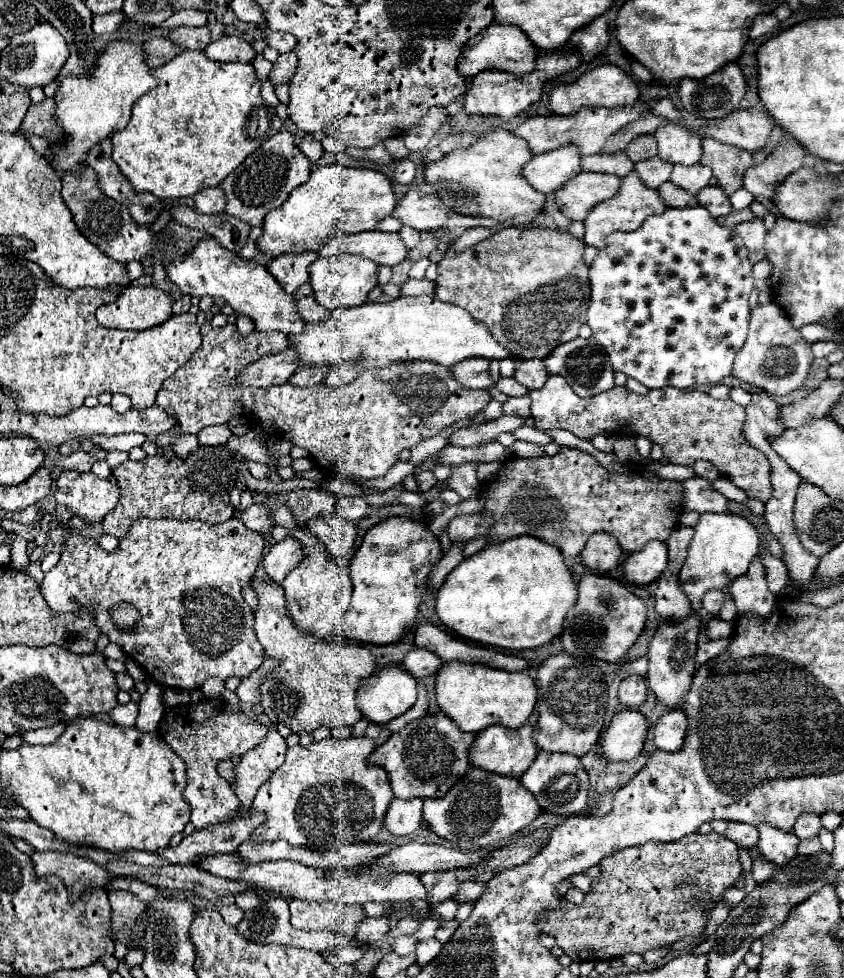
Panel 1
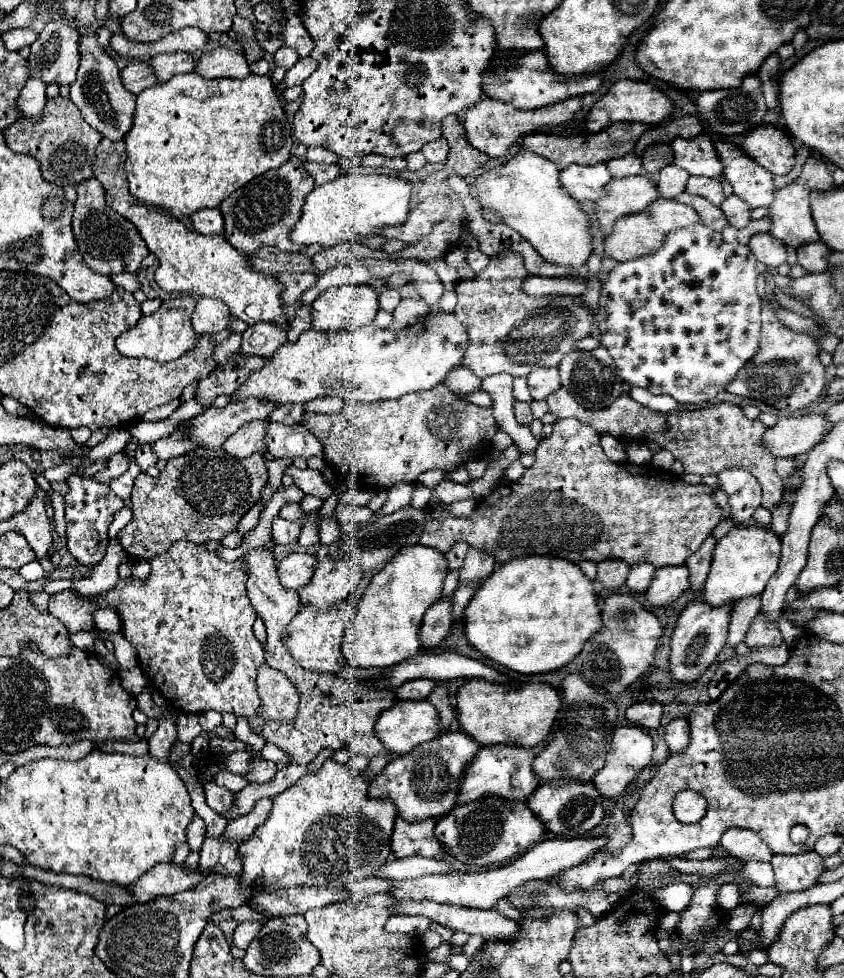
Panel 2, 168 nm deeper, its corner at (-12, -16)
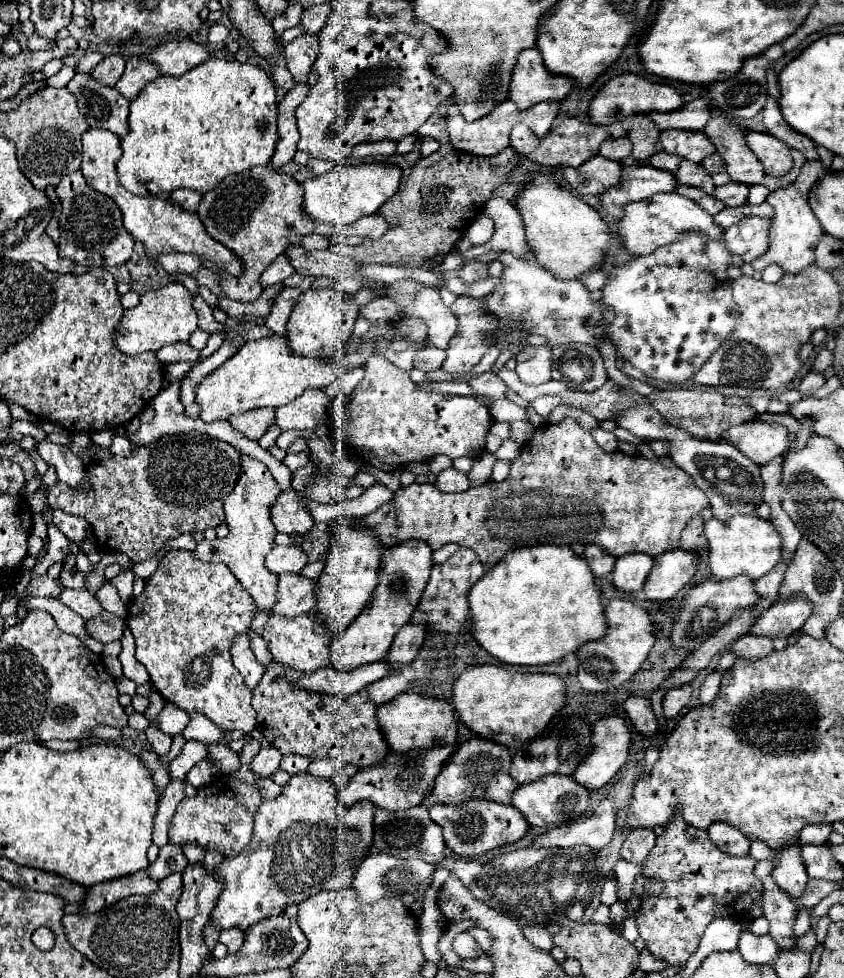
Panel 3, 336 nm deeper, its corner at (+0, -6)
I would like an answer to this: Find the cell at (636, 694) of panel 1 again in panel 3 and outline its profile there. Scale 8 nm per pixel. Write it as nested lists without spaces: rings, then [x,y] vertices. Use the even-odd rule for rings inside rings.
[[[630,696],[622,706],[624,706],[630,722],[636,726],[638,732],[642,732],[642,734],[654,734],[656,732],[658,720],[654,716],[652,702],[648,698]]]

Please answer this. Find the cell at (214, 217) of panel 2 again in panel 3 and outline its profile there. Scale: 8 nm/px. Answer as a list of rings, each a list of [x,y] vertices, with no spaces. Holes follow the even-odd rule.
[[[174,190],[174,192],[170,194],[170,198],[172,198],[172,202],[176,202],[178,206],[182,206],[186,212],[198,212],[202,194],[194,192],[194,190]]]

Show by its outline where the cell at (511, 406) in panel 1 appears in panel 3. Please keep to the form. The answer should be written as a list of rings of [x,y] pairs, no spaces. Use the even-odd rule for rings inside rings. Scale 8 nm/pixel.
[[[484,372],[484,374],[468,380],[468,384],[476,396],[486,398],[490,402],[506,398],[506,384],[494,372]]]

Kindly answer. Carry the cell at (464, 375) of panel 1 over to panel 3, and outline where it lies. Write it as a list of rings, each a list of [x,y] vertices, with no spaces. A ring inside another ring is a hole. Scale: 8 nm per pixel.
[[[426,346],[424,350],[420,350],[420,354],[416,354],[416,362],[414,366],[422,372],[434,372],[434,370],[440,370],[440,366],[444,364],[446,360],[446,352],[436,348],[436,346]]]

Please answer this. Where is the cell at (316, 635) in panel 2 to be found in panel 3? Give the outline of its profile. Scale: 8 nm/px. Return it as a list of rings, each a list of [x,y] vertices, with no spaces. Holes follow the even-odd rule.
[[[270,612],[262,636],[268,642],[268,650],[272,652],[272,658],[276,662],[282,662],[284,666],[290,666],[300,672],[316,672],[318,668],[324,668],[330,664],[330,644],[334,640],[332,634],[328,634],[328,630],[318,632],[320,624],[322,622],[316,618],[314,612],[296,616],[296,618],[286,618]]]

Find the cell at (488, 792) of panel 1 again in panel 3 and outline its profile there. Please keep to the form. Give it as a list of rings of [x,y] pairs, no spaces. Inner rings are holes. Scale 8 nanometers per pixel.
[[[474,798],[464,804],[434,804],[430,808],[430,818],[438,826],[442,826],[446,846],[462,858],[482,856],[488,850],[516,842],[528,830],[526,818],[514,806],[498,804],[492,800],[484,800],[484,798]]]

